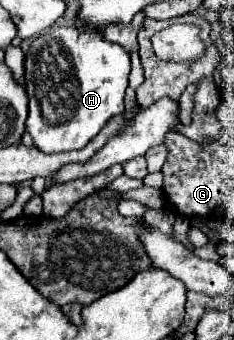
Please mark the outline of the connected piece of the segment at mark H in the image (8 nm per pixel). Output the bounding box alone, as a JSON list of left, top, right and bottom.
[24,25,130,153]

